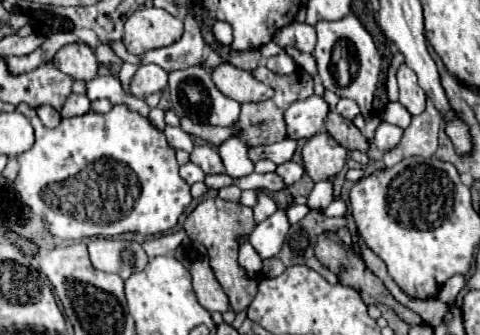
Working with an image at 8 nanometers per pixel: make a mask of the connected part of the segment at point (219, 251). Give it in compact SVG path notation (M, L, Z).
M207 196L187 216L183 228L185 228L185 232L191 240L197 240L197 242L205 244L209 260L211 260L211 268L213 268L219 284L227 292L231 308L235 312L247 310L247 306L251 304L251 300L257 294L257 280L253 280L247 274L247 270L237 262L237 252L239 252L239 240L243 236L249 236L255 228L253 210L239 204L239 202L227 202L227 200L221 200L219 196Z

